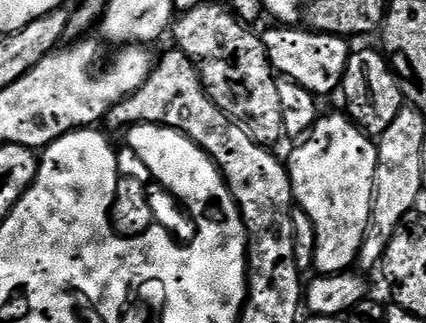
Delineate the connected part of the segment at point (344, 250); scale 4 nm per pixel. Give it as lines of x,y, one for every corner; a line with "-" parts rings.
321,114
303,141
297,142
286,166
295,206
306,209
314,221
314,268
321,275
337,275
359,260
372,212
374,173
378,153
373,136
365,135
347,114

